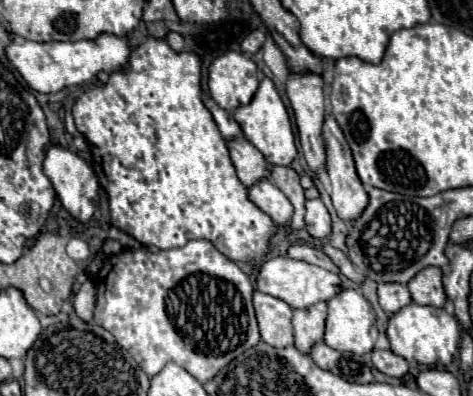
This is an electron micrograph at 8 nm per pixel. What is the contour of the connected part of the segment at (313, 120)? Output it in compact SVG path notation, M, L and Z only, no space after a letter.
M290 74L286 94L290 98L290 104L294 108L296 116L296 126L298 126L298 136L300 136L300 146L306 156L306 162L314 174L320 172L320 168L326 162L326 146L322 138L322 128L324 128L324 116L326 116L326 104L324 104L324 80L322 76L316 74Z

